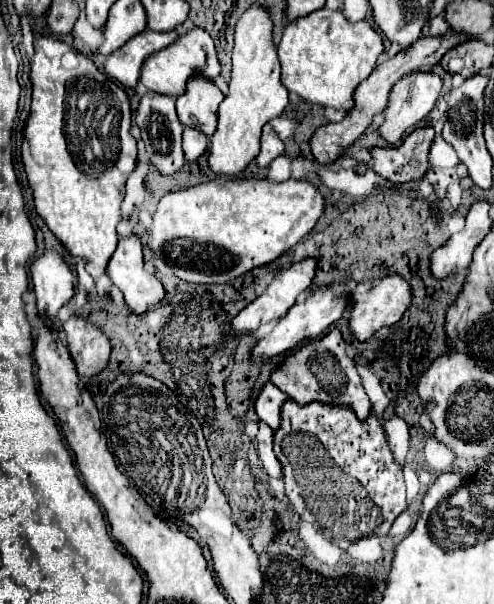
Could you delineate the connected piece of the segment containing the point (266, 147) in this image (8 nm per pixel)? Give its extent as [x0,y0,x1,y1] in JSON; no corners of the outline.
[255,125,283,167]

